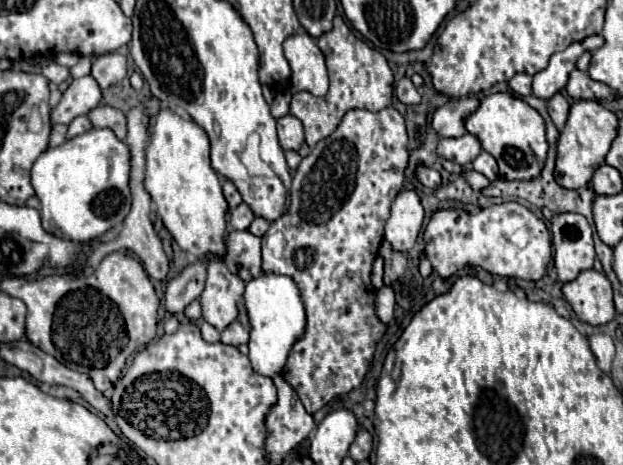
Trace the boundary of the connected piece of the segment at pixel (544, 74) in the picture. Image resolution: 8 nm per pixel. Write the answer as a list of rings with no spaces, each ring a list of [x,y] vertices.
[[[591,35],[579,43],[571,43],[571,47],[567,47],[565,51],[551,55],[549,65],[533,77],[533,95],[547,101],[555,93],[559,93],[567,85],[567,75],[575,69],[577,57],[583,51],[597,49],[599,45],[603,45],[603,37]]]

